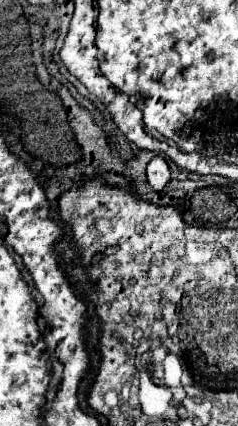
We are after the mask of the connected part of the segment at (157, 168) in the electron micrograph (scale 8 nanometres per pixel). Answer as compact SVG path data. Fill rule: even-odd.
M155 156L149 164L147 164L147 182L153 186L153 190L161 192L165 188L165 184L169 182L171 172L169 166L165 162L163 156Z

